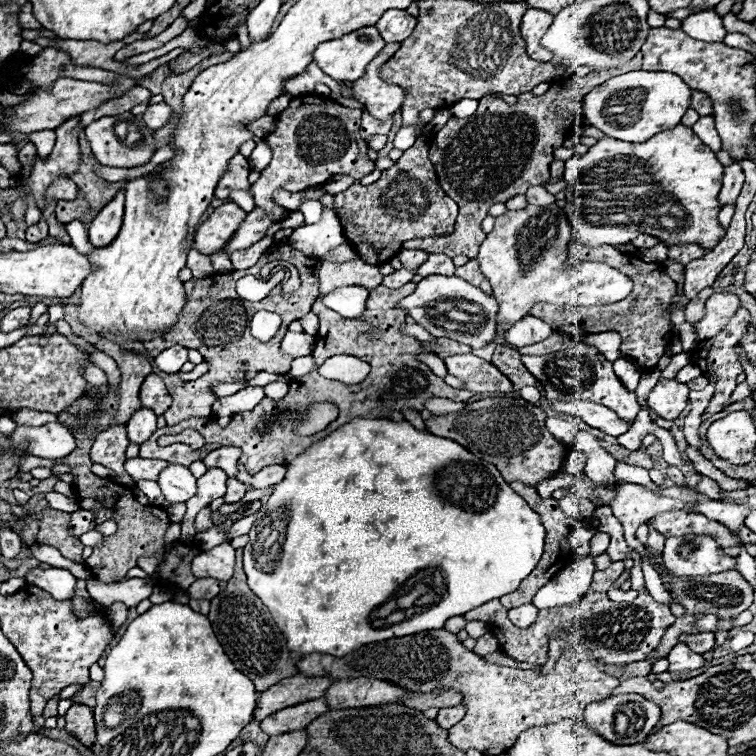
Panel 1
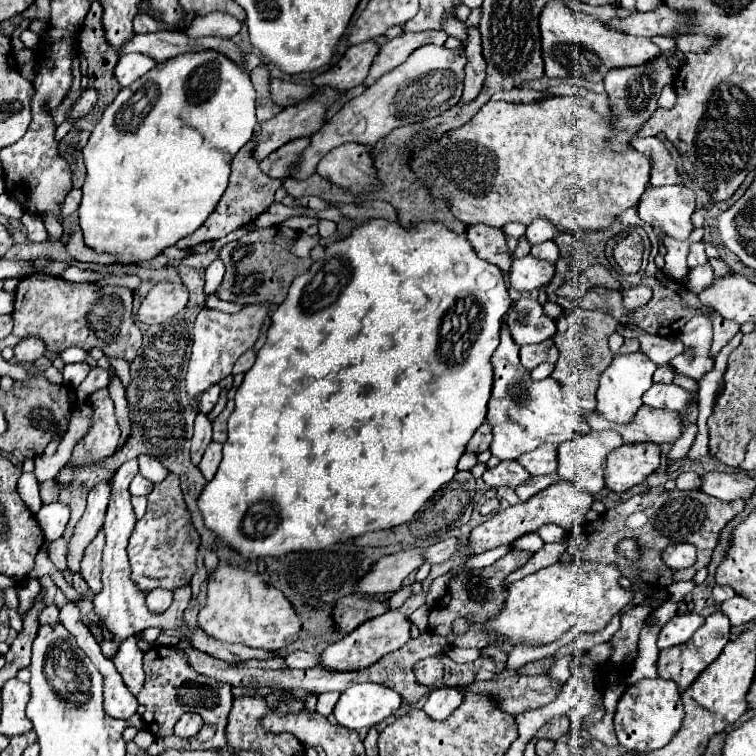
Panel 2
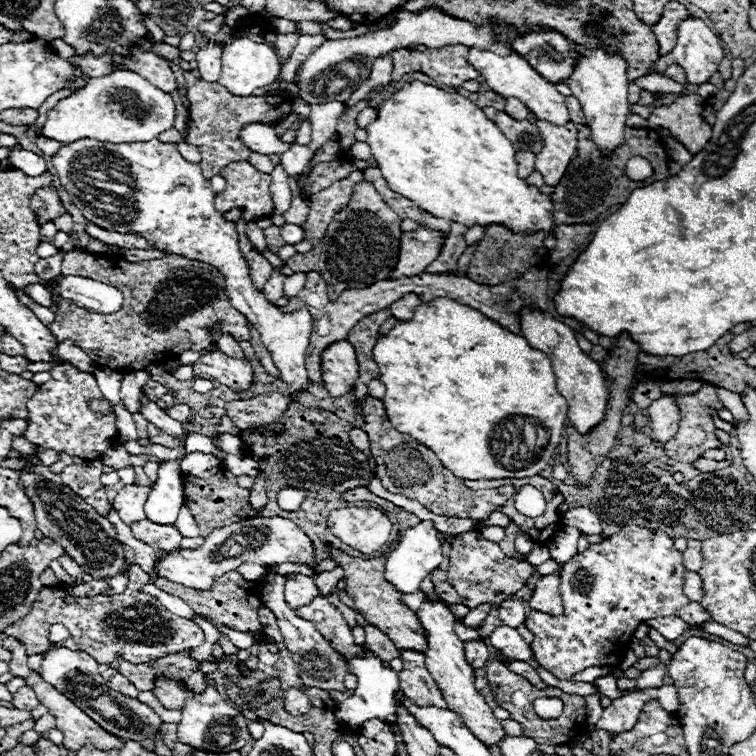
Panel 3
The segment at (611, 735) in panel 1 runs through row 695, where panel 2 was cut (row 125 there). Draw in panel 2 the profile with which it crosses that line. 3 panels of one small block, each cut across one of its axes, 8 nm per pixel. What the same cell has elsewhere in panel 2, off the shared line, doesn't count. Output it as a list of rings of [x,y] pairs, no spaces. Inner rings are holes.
[[[656,36],[652,38],[652,42],[660,48],[660,56],[652,58],[650,62],[642,64],[642,66],[626,66],[626,68],[612,68],[608,70],[608,74],[604,76],[604,88],[610,96],[610,108],[618,114],[618,122],[620,126],[618,136],[612,144],[612,150],[624,150],[626,144],[630,144],[630,136],[638,130],[640,124],[644,124],[652,112],[658,108],[658,98],[660,92],[666,84],[670,84],[674,80],[676,68],[670,66],[670,58],[666,54],[676,54],[676,40],[674,38],[664,38],[664,36]]]

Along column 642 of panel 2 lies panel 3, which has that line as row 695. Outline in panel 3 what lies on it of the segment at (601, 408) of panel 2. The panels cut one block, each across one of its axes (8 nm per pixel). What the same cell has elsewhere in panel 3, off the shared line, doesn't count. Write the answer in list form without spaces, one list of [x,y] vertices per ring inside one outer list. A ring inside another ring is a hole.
[[[364,648],[364,652],[368,654],[368,658],[352,658],[352,660],[346,662],[348,670],[358,676],[358,686],[356,686],[352,698],[340,702],[338,708],[336,708],[338,720],[342,724],[346,724],[348,728],[358,728],[366,720],[372,720],[372,718],[380,718],[380,720],[388,718],[390,722],[396,722],[396,716],[394,716],[394,710],[396,710],[396,706],[394,706],[394,692],[400,688],[398,674],[392,668],[384,666],[382,660],[378,660],[368,648]]]

